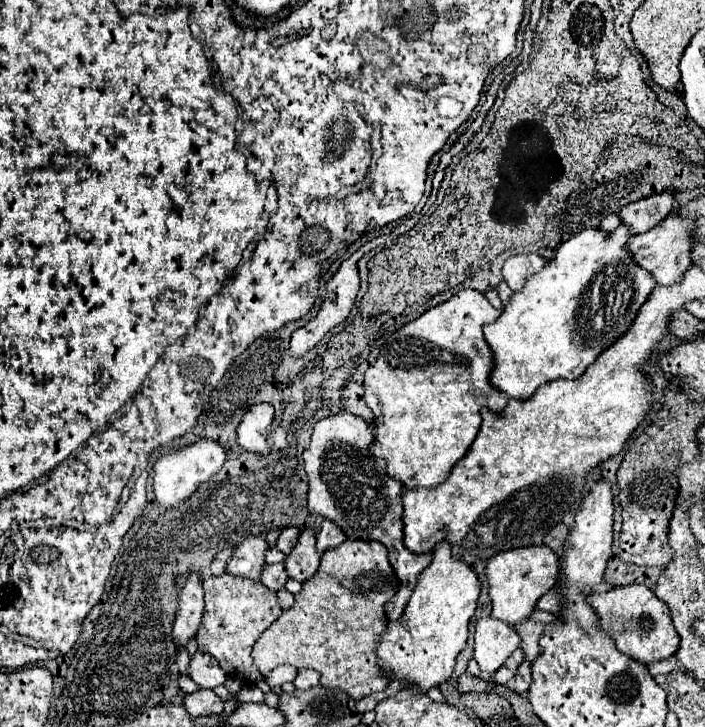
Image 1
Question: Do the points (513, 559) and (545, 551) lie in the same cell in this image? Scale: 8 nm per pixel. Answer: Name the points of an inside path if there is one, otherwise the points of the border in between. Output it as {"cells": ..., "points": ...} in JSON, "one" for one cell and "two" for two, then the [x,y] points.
{"cells":"one","points":[[514,558]]}

